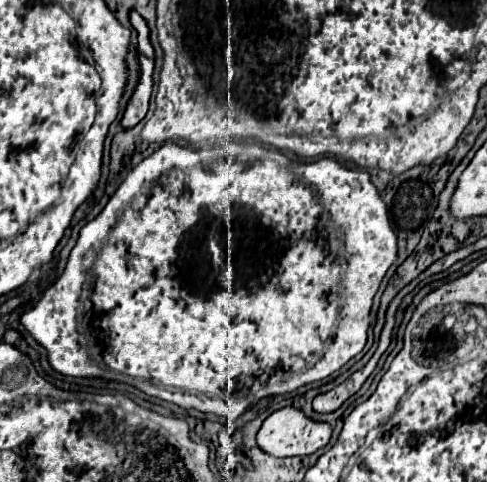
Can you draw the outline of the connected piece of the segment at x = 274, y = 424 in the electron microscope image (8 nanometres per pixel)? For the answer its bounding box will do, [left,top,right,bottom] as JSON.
[258,407,332,457]

